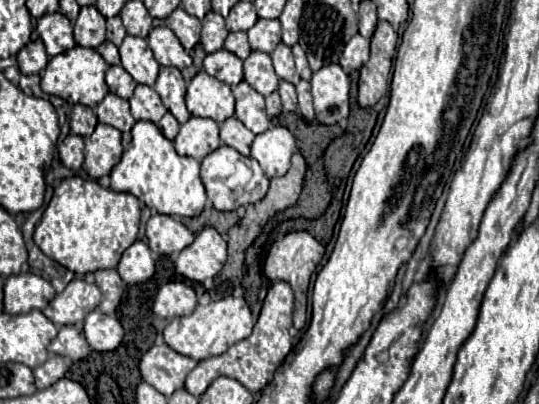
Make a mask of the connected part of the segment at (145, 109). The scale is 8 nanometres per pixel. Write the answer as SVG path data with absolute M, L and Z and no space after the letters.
M137 85L129 103L131 103L131 113L135 121L159 123L159 119L167 113L167 109L161 103L161 97L149 85Z

